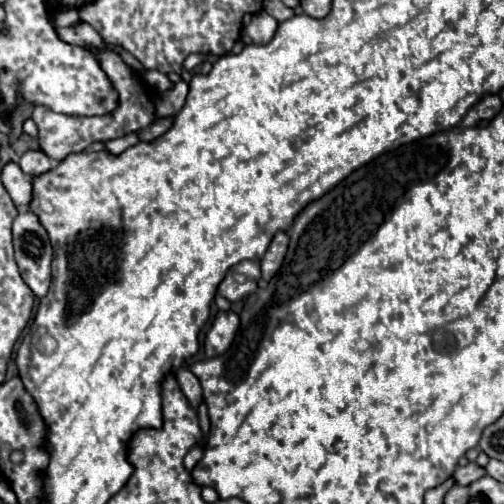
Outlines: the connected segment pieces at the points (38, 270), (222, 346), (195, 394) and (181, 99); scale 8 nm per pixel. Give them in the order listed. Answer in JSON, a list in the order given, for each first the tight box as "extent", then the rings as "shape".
[{"extent":[12,210,52,298],"shape":[[[22,210],[12,226],[14,236],[14,252],[16,264],[24,282],[32,288],[32,292],[42,298],[46,296],[52,276],[52,246],[44,226],[38,222],[38,216],[30,210]]]},{"extent":[204,310,240,358],"shape":[[[232,310],[218,312],[218,316],[214,318],[212,328],[204,340],[206,358],[216,358],[218,354],[224,354],[230,348],[230,342],[234,340],[234,334],[238,330],[238,322],[240,322],[240,318]]]},{"extent":[174,368,202,408],"shape":[[[180,368],[174,376],[176,376],[176,380],[178,380],[178,384],[180,384],[182,392],[184,392],[184,396],[188,398],[190,406],[198,408],[202,404],[202,388],[200,388],[198,378],[190,370],[186,370],[186,368]]]},{"extent":[156,80,188,116],"shape":[[[180,80],[174,84],[174,88],[166,94],[160,94],[160,100],[156,102],[156,116],[172,116],[178,112],[188,96],[188,82]]]}]

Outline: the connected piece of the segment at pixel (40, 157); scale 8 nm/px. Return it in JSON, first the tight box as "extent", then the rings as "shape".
{"extent":[18,152,54,178],"shape":[[[26,152],[26,154],[20,158],[18,166],[22,168],[22,172],[24,172],[26,176],[36,178],[38,174],[44,174],[46,170],[52,170],[52,168],[54,168],[52,162],[54,162],[54,160],[48,158],[44,152]]]}

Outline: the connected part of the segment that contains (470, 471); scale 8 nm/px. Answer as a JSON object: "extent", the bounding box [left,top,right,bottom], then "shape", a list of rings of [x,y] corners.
{"extent":[454,462,486,486],"shape":[[[470,462],[468,466],[458,466],[454,472],[454,484],[458,486],[468,486],[470,482],[476,482],[478,478],[482,478],[486,472],[484,468],[478,468],[474,462]]]}

